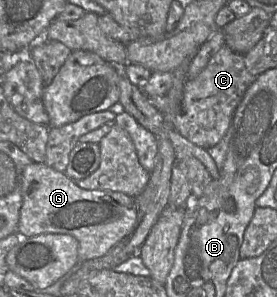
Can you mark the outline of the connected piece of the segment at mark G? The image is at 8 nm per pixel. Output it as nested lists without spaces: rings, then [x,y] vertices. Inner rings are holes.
[[[45,163],[27,165],[23,172],[23,202],[18,233],[32,237],[45,233],[67,234],[78,241],[80,262],[105,255],[132,230],[137,219],[136,199],[111,190],[87,190]]]

